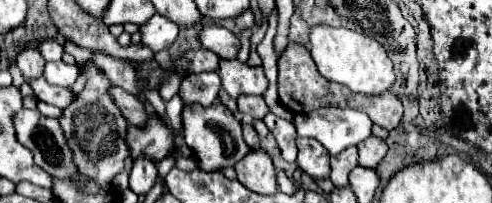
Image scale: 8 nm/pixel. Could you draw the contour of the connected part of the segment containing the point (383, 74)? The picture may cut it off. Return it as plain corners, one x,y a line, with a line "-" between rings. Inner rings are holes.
314,25
310,29
310,53
318,67
318,71
334,83
346,85
352,91
378,95
394,85
394,69
388,59
384,47
374,37
362,32
330,27
330,25

